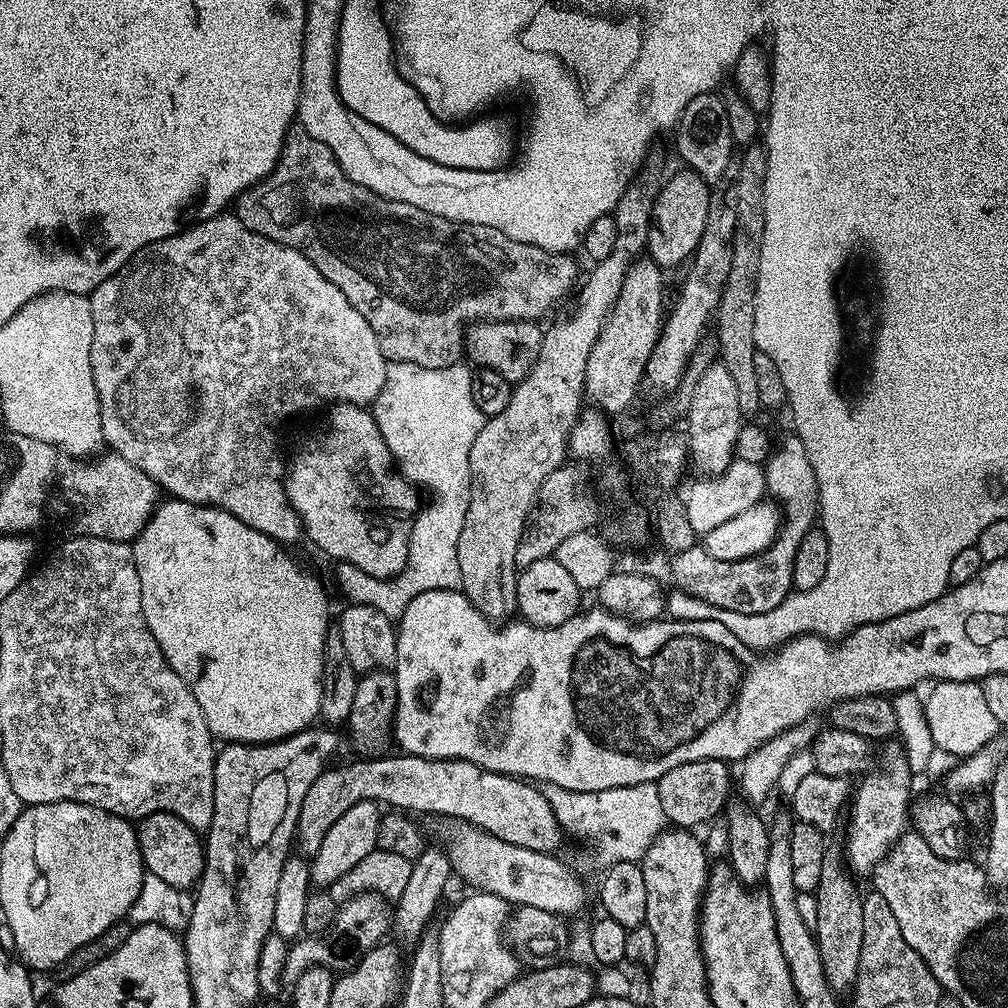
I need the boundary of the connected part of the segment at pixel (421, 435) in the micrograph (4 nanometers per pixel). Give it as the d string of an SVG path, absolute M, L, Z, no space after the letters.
M389 363L386 382L374 401L376 425L400 475L409 484L429 488L436 495L436 501L429 508L428 505L421 507L416 513L410 534L408 565L399 576L379 580L353 564L335 565L345 601L374 606L393 622L399 621L408 603L418 594L459 589L462 582L458 570L458 537L462 535L462 526L466 526L466 510L470 510L470 450L486 419L474 402L474 372L466 364L423 368Z

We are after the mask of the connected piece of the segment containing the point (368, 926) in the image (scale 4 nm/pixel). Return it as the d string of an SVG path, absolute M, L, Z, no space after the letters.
M363 892L361 896L345 900L339 905L336 919L332 921L327 932L305 935L289 947L284 980L295 982L306 969L317 966L330 968L336 974L350 972L367 952L385 943L387 936L384 935L391 933L393 928L394 908L383 896L376 892Z

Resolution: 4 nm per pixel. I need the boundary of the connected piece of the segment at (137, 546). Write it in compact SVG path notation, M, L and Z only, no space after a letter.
M168 498L157 503L155 511L146 522L146 526L131 541L134 566L138 570L138 586L142 586L142 614L150 634L158 642L166 662L186 682L186 686L198 698L202 714L210 726L213 737L234 744L273 744L276 740L287 740L288 737L305 731L317 723L322 702L322 674L324 673L324 643L328 637L328 596L320 585L320 580L312 572L299 568L285 549L271 540L266 534L246 526L234 514L211 504L192 504L189 500Z

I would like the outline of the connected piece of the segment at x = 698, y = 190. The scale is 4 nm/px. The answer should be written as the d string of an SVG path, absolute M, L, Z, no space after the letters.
M673 171L669 175L652 208L654 230L648 233L646 252L664 270L669 270L668 268L674 267L675 264L683 265L695 253L702 234L710 226L708 203L712 194L709 181L703 180L697 172L683 171L676 173Z

